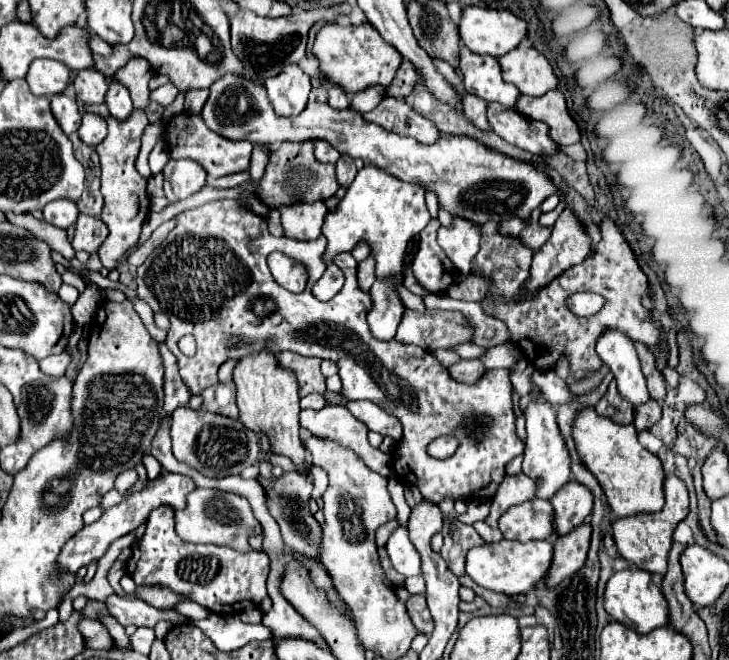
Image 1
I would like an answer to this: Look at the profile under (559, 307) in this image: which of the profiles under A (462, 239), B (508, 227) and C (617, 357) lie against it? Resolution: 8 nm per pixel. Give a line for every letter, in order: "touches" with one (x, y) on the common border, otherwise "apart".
A: touches (477, 250)
B: touches (504, 233)
C: touches (603, 335)

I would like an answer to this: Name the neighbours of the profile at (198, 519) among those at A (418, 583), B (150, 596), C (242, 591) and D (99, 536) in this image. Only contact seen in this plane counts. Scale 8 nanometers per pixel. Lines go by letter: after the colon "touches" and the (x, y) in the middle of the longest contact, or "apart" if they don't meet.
A: apart
B: apart
C: touches (204, 543)
D: touches (186, 501)

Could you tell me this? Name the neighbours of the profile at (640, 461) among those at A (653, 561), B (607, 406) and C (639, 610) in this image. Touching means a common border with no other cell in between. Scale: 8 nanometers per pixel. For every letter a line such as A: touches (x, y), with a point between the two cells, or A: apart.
A: touches (648, 513)
B: touches (610, 419)
C: apart

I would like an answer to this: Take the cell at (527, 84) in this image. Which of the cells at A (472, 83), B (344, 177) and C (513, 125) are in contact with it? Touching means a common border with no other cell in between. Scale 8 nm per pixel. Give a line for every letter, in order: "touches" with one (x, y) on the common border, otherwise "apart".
A: touches (507, 80)
B: apart
C: apart

